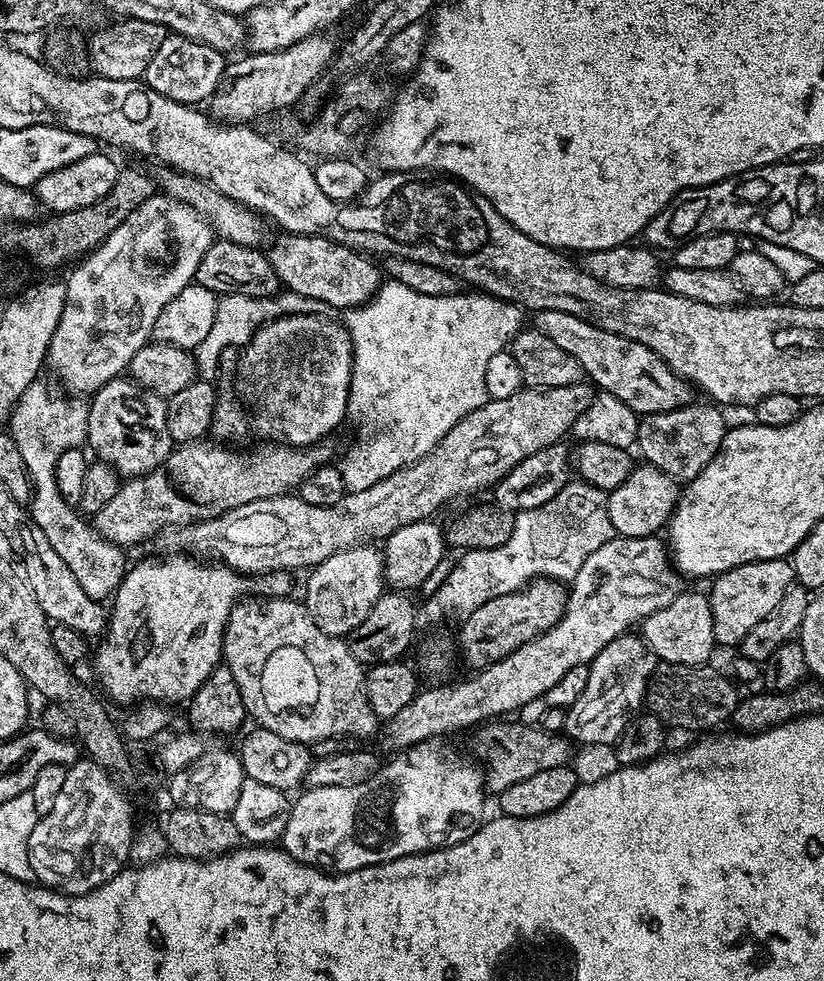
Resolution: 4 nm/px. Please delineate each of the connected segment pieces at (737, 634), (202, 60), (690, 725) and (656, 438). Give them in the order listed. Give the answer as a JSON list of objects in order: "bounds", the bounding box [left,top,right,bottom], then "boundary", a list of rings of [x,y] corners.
[{"bounds":[707,559,796,645],"boundary":[[[787,559],[782,560],[759,560],[758,562],[746,562],[737,568],[731,568],[720,573],[711,581],[712,592],[707,593],[710,602],[710,614],[714,618],[714,638],[717,645],[739,645],[746,634],[762,618],[782,602],[782,594],[786,594],[786,586],[795,581],[796,575],[791,563]]]},{"bounds":[143,34,226,106],"boundary":[[[175,34],[165,35],[164,40],[156,45],[156,53],[150,58],[150,66],[144,71],[143,79],[149,88],[154,89],[158,94],[170,98],[179,104],[189,106],[200,106],[211,101],[212,95],[216,93],[226,76],[226,56],[211,46],[200,41],[191,40],[188,37],[177,36]]]},{"bounds":[644,663,737,732],"boundary":[[[657,663],[644,695],[647,711],[657,716],[669,729],[685,728],[688,732],[719,729],[716,727],[723,720],[731,721],[737,703],[735,686],[722,673],[715,672],[712,666]]]},{"bounds":[636,402,726,482],"boundary":[[[693,402],[665,412],[645,415],[640,422],[640,433],[636,439],[638,449],[645,461],[658,470],[670,474],[677,482],[693,480],[718,454],[726,431],[724,416],[719,407],[712,402]]]}]

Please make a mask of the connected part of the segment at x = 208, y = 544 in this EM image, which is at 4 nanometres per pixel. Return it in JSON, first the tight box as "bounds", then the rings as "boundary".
{"bounds":[172,382,593,574],"boundary":[[[588,382],[543,390],[525,387],[510,398],[488,400],[482,407],[475,408],[473,412],[462,417],[427,456],[419,457],[397,472],[391,472],[376,484],[369,484],[356,490],[360,492],[349,491],[337,504],[331,506],[311,504],[301,500],[296,494],[271,496],[265,500],[255,500],[237,508],[229,508],[227,512],[221,512],[219,516],[214,516],[210,520],[193,522],[181,527],[173,531],[176,533],[173,534],[172,540],[177,544],[177,549],[193,548],[196,552],[205,552],[210,556],[208,558],[215,558],[221,565],[227,565],[241,574],[297,570],[296,568],[311,570],[316,565],[326,562],[326,558],[330,558],[335,552],[376,542],[372,540],[383,541],[385,537],[408,523],[435,517],[435,512],[447,500],[500,480],[525,456],[555,445],[560,440],[559,436],[571,429],[578,414],[582,414],[582,410],[590,406],[593,395],[593,385]]]}

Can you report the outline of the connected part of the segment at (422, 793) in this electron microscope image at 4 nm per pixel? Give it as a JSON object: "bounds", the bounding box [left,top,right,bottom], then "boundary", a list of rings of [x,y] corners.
{"bounds":[282,742,485,874],"boundary":[[[423,742],[397,751],[389,764],[381,763],[375,774],[357,784],[322,786],[301,791],[301,796],[292,800],[290,818],[282,837],[284,851],[311,868],[335,874],[385,864],[403,856],[412,856],[415,852],[430,852],[434,848],[464,840],[476,831],[478,821],[485,815],[484,774],[471,759],[443,756],[436,744],[439,743]]]}

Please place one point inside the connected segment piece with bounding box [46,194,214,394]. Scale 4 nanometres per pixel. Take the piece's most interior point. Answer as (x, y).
(112, 300)

